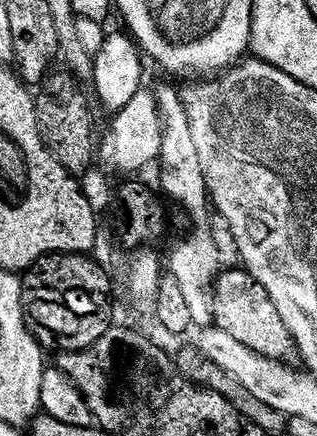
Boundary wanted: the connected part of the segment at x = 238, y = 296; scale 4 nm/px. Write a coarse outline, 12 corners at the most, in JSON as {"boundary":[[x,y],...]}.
{"boundary":[[245,269],[220,272],[215,325],[229,339],[284,362],[280,314]]}

